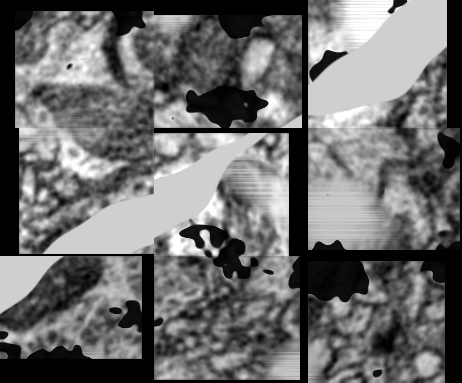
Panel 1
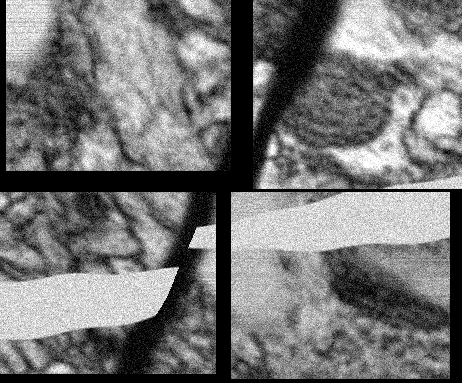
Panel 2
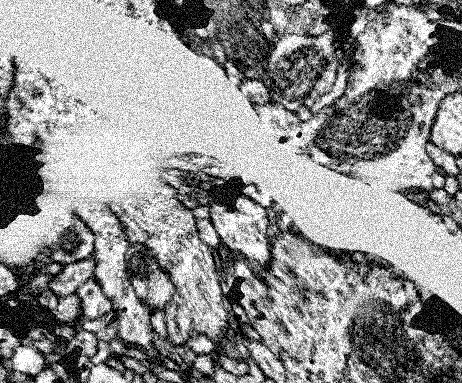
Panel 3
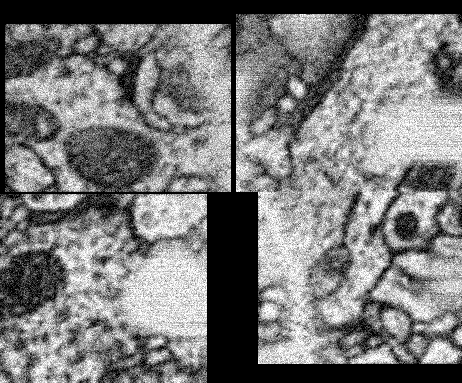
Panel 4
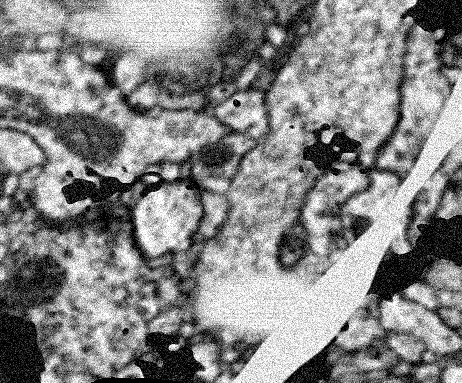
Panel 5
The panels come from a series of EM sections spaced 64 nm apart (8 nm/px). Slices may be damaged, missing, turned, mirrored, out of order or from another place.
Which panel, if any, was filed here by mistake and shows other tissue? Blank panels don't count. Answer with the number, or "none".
none

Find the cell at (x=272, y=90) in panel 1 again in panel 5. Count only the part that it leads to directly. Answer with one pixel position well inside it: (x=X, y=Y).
(x=246, y=111)

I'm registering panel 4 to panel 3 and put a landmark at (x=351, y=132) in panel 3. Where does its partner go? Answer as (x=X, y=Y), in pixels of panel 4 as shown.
(x=130, y=156)

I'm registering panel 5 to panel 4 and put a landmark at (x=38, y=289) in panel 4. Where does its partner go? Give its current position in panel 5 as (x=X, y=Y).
(x=42, y=287)

